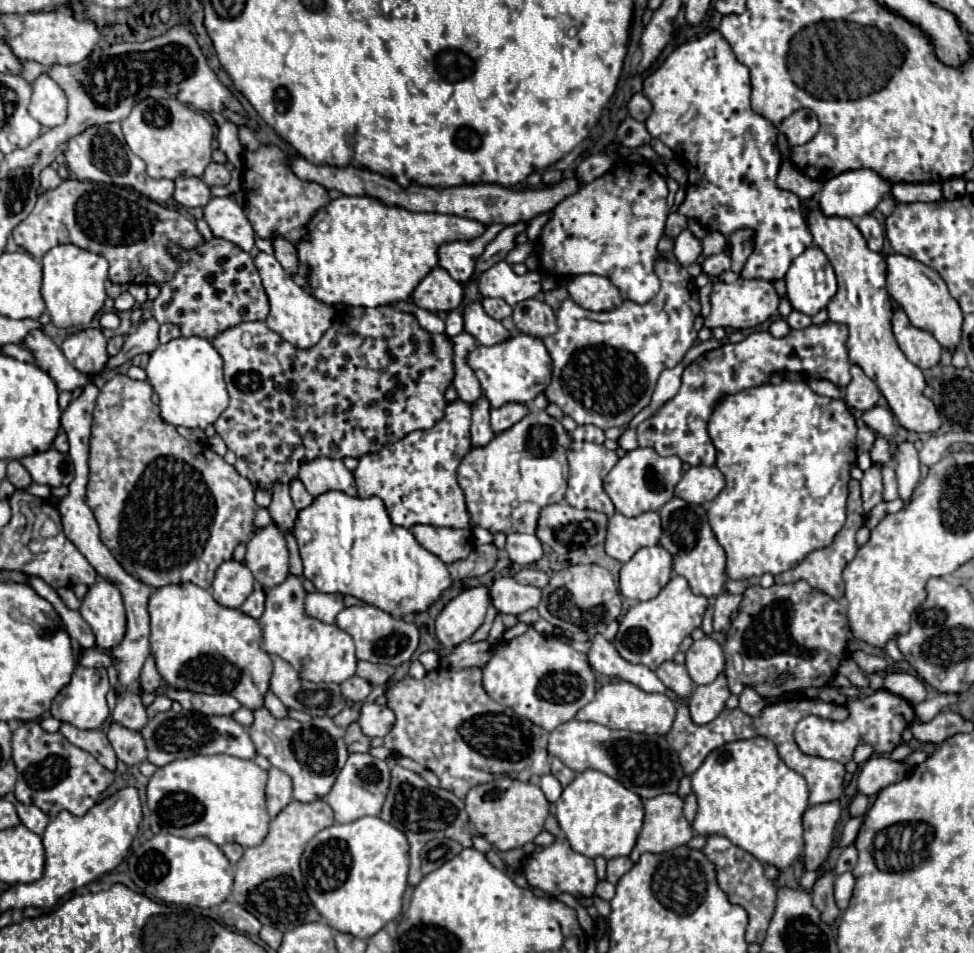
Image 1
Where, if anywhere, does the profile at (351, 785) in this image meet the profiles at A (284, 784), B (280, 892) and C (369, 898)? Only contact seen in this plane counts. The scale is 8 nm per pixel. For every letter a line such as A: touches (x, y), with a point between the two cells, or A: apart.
A: apart
B: touches (331, 808)
C: touches (356, 819)

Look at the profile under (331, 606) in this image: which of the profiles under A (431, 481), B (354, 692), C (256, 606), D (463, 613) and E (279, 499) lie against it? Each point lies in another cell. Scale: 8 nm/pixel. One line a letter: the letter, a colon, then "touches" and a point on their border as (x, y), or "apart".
A: apart
B: apart
C: apart
D: apart
E: apart

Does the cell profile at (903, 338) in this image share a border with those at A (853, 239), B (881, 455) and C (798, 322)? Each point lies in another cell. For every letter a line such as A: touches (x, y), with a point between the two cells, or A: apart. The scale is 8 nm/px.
A: touches (899, 346)
B: apart
C: apart

